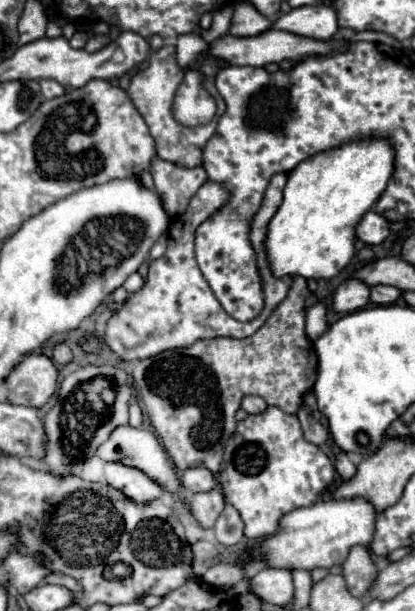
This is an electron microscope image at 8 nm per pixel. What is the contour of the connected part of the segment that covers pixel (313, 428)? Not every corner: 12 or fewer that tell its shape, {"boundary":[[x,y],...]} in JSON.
{"boundary":[[306,404],[298,408],[304,436],[312,444],[324,444],[324,428]]}

